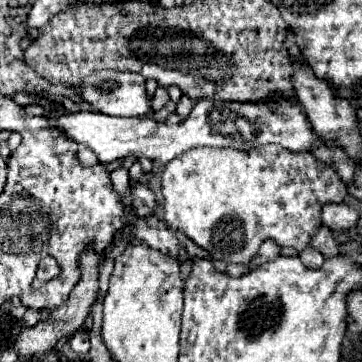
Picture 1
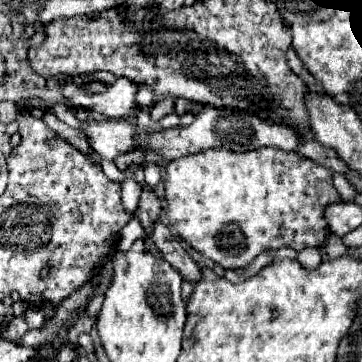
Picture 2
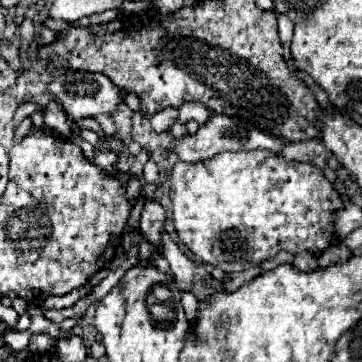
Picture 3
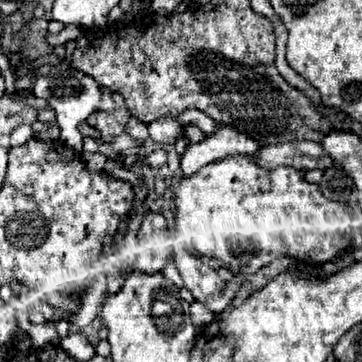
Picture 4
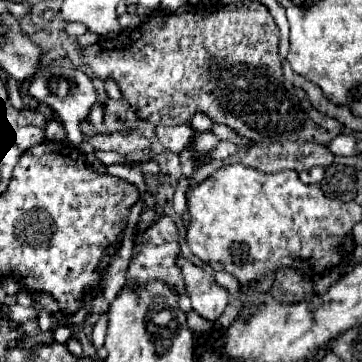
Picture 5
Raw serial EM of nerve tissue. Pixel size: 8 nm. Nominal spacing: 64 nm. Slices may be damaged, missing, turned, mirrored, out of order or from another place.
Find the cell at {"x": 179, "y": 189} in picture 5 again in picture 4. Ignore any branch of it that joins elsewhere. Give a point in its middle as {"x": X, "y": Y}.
{"x": 226, "y": 140}

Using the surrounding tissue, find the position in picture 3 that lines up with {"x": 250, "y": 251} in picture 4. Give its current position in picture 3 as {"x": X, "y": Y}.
{"x": 246, "y": 253}

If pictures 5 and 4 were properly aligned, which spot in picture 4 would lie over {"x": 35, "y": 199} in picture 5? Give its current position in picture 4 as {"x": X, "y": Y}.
{"x": 30, "y": 200}

